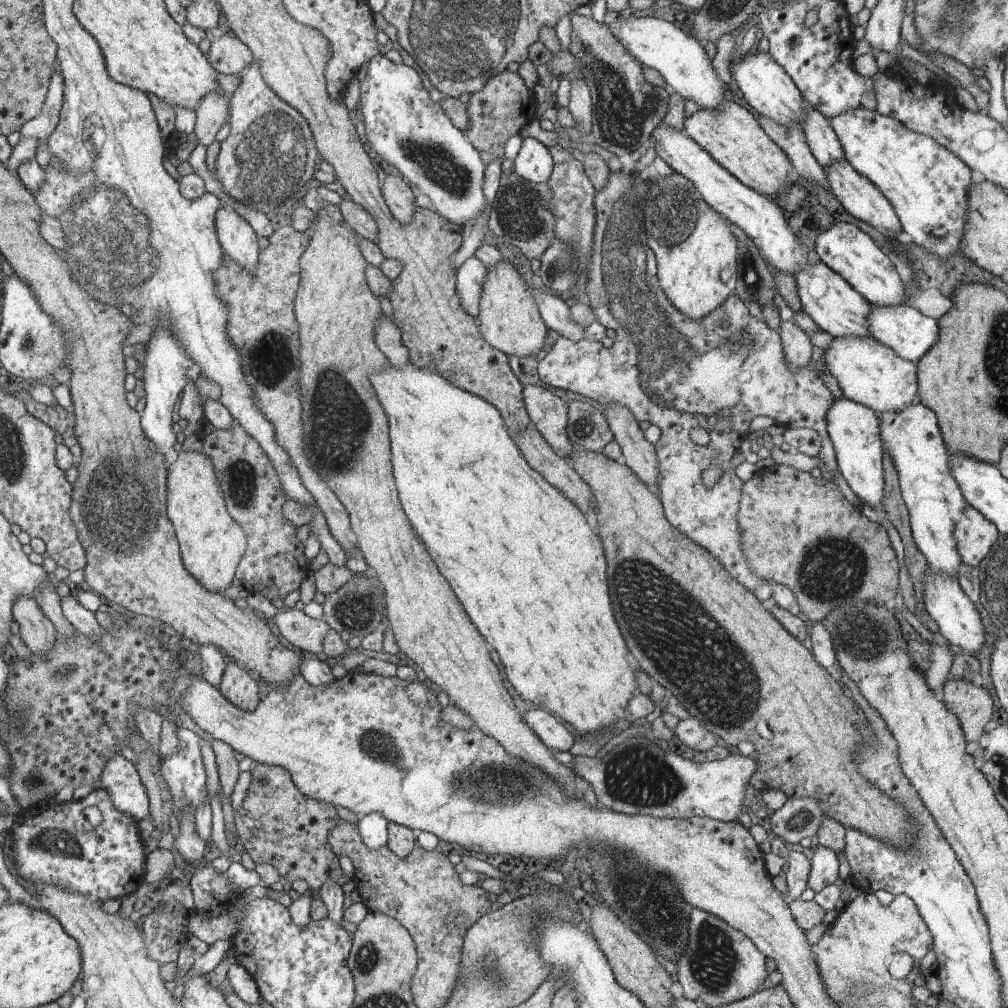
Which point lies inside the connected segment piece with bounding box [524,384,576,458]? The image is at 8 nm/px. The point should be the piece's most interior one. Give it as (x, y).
(548, 412)

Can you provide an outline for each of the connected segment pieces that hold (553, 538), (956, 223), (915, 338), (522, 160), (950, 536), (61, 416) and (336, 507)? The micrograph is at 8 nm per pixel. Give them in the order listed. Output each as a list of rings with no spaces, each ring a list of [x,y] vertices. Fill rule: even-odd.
[[[412,363],[402,370],[393,367],[371,374],[371,382],[390,421],[391,463],[404,512],[424,547],[431,553],[440,574],[448,580],[464,604],[468,616],[483,633],[484,640],[498,652],[504,672],[516,692],[536,707],[548,708],[552,714],[557,714],[576,728],[581,735],[595,734],[612,724],[628,724],[625,712],[628,712],[632,698],[640,694],[640,680],[636,680],[636,668],[632,668],[632,660],[628,660],[632,652],[628,652],[628,644],[624,644],[624,632],[620,632],[616,620],[616,606],[612,604],[608,586],[606,548],[602,544],[600,532],[596,532],[597,524],[588,524],[590,520],[584,516],[584,512],[528,464],[514,437],[507,430],[502,413],[483,397],[474,396],[471,392],[450,384],[443,374],[436,374],[428,368],[418,368]]]
[[[863,106],[830,120],[845,160],[884,193],[913,243],[940,258],[952,258],[960,252],[971,184],[966,163],[934,138],[908,130],[904,123]]]
[[[870,304],[868,326],[871,337],[889,346],[900,358],[910,362],[919,362],[920,358],[938,342],[938,321],[920,314],[918,310],[907,304],[882,307]]]
[[[523,137],[521,148],[513,162],[516,172],[534,184],[548,182],[555,167],[548,148],[532,137]]]
[[[917,395],[914,402],[904,410],[882,412],[878,417],[882,446],[884,452],[890,454],[898,473],[900,492],[908,508],[914,542],[930,568],[942,576],[958,579],[958,566],[962,558],[956,550],[954,528],[969,504],[950,474],[948,450],[937,416],[922,404]]]
[[[30,398],[25,404],[32,416],[43,420],[47,425],[51,425],[62,436],[63,443],[74,455],[74,462],[78,466],[81,463],[80,458],[82,460],[82,447],[74,434],[75,414],[64,410],[64,408],[58,405],[58,402],[54,403],[54,406],[49,406],[44,404],[44,402],[38,402]]]
[[[285,225],[273,230],[269,242],[260,256],[254,274],[240,268],[238,262],[234,262],[224,253],[220,268],[214,272],[214,280],[219,287],[216,292],[219,292],[220,300],[230,306],[232,344],[242,356],[242,368],[246,376],[244,380],[254,390],[256,406],[272,421],[278,444],[289,452],[288,456],[298,471],[300,480],[314,497],[326,518],[332,536],[347,550],[349,557],[349,553],[354,552],[357,541],[348,511],[322,480],[322,476],[312,468],[302,438],[302,402],[298,394],[298,371],[300,350],[304,344],[304,328],[296,312],[296,296],[302,282],[299,262],[308,245],[308,235],[298,232],[292,225]]]

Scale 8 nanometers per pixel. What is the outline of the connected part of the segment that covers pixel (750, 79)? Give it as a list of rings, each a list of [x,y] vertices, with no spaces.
[[[756,47],[750,50],[748,54],[734,61],[730,65],[732,78],[736,80],[744,99],[752,110],[755,110],[760,116],[768,116],[780,124],[790,124],[790,122],[801,122],[804,116],[805,98],[802,96],[800,89],[796,86],[795,81],[782,65],[778,64],[770,52],[761,54]]]

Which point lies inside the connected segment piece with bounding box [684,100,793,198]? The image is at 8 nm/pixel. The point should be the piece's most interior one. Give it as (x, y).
(734, 138)

